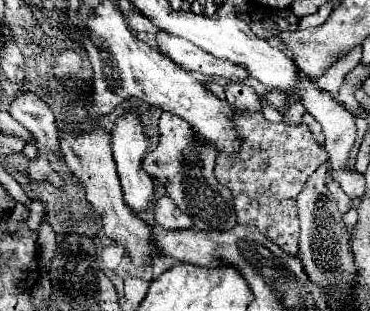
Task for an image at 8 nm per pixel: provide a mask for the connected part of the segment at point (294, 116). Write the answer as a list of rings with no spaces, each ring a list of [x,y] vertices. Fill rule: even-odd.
[[[289,102],[287,106],[285,106],[285,110],[283,110],[283,118],[285,118],[285,122],[289,122],[289,124],[301,124],[301,116],[305,114],[305,108],[303,108],[303,104],[301,102]]]

